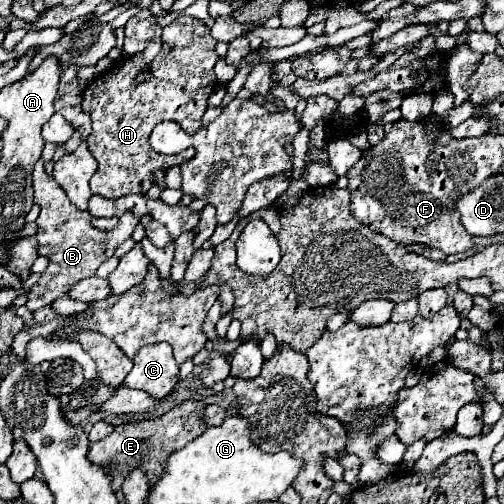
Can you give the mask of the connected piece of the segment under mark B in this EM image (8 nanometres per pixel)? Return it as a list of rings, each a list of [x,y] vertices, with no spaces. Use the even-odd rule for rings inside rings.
[[[43,160],[35,164],[33,172],[33,190],[35,190],[35,202],[41,204],[41,214],[37,218],[37,240],[39,240],[39,254],[49,258],[47,270],[41,274],[37,284],[27,294],[27,310],[37,310],[41,306],[53,304],[59,296],[67,294],[73,284],[77,284],[83,278],[95,276],[101,262],[111,258],[121,242],[131,238],[131,232],[139,220],[133,220],[133,216],[125,214],[117,222],[117,226],[109,232],[101,232],[89,224],[89,212],[81,212],[75,208],[75,204],[67,198],[63,188],[47,176],[43,168]]]

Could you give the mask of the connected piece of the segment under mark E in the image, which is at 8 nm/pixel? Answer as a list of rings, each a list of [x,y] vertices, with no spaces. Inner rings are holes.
[[[187,400],[183,404],[177,404],[173,410],[169,410],[167,414],[159,416],[159,418],[151,418],[151,420],[143,420],[143,422],[131,422],[131,424],[121,424],[117,426],[107,438],[89,444],[87,450],[87,458],[93,464],[101,464],[101,466],[113,466],[113,488],[119,490],[125,476],[133,470],[133,468],[145,468],[149,472],[149,478],[153,482],[153,476],[157,476],[157,472],[161,472],[161,464],[165,464],[165,456],[169,456],[169,452],[175,452],[177,448],[183,448],[189,440],[195,440],[207,426],[201,422],[205,404],[197,402],[197,400]]]

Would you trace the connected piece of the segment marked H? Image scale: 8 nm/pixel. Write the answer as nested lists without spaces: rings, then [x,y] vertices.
[[[179,16],[175,22],[165,26],[161,40],[163,40],[163,48],[149,66],[151,72],[153,72],[151,80],[141,82],[137,86],[135,78],[144,69],[146,63],[138,54],[135,54],[131,60],[121,58],[119,62],[113,62],[111,68],[97,74],[97,78],[93,78],[83,92],[83,112],[91,114],[91,118],[93,118],[93,132],[85,142],[87,142],[87,148],[91,150],[91,154],[95,156],[95,160],[99,162],[97,172],[91,178],[91,192],[97,194],[97,196],[115,200],[115,198],[121,198],[121,196],[127,196],[127,194],[145,194],[151,188],[151,184],[155,182],[153,174],[157,170],[167,172],[171,166],[179,166],[195,155],[193,148],[173,156],[159,154],[151,148],[149,136],[151,136],[153,128],[159,122],[165,122],[165,120],[177,122],[187,134],[195,134],[197,128],[201,128],[201,116],[207,110],[207,98],[217,88],[217,78],[213,76],[213,66],[219,58],[217,52],[215,52],[217,40],[211,38],[209,28],[201,20],[191,18],[191,16]]]

